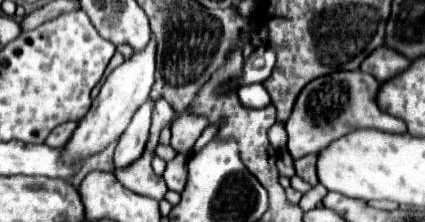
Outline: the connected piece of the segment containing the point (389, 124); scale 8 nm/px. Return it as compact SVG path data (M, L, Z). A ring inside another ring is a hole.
M336 71L332 75L324 75L314 79L300 91L292 115L286 123L288 133L288 153L294 159L300 159L308 153L318 153L328 147L332 141L354 129L380 129L388 133L406 133L406 123L388 113L382 113L376 105L376 93L380 83L372 79L372 75L362 71Z

